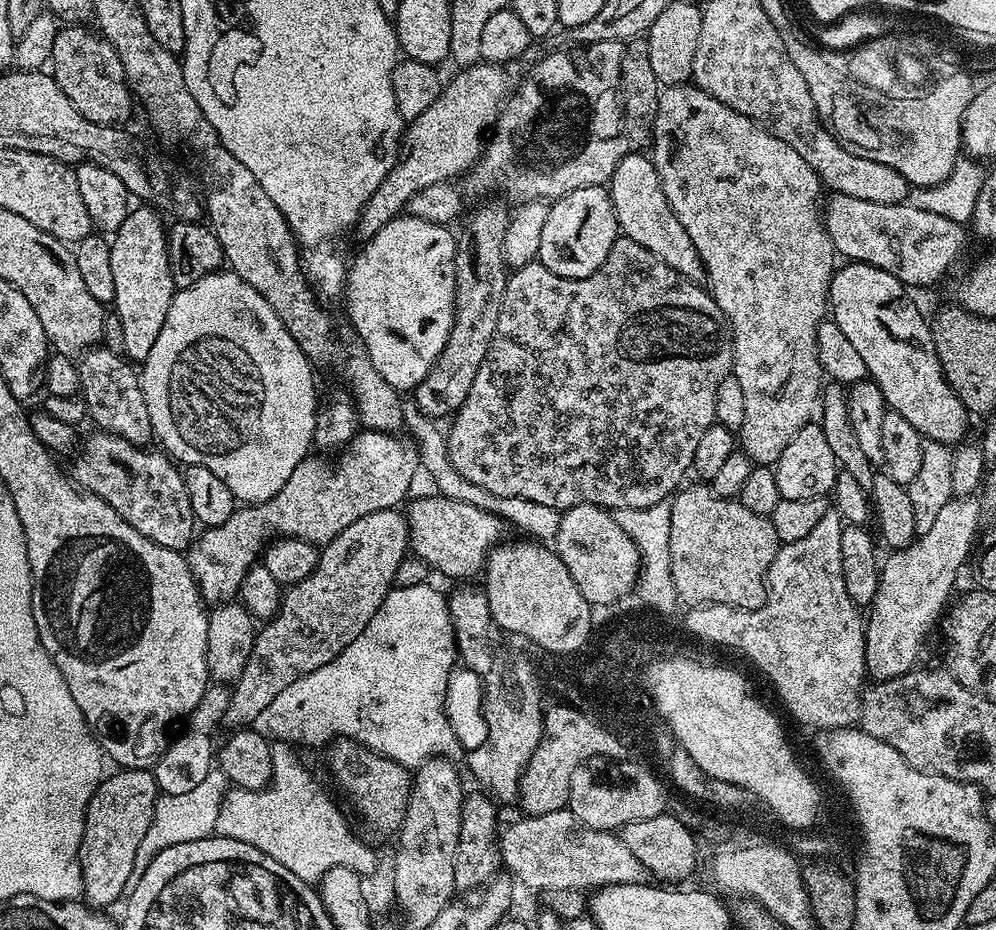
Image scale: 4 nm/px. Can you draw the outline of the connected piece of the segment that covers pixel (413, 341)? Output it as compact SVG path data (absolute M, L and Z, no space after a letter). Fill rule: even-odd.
M401 214L395 216L390 222L386 222L386 226L382 226L382 230L378 230L378 234L374 234L374 238L363 241L364 249L353 260L351 257L348 264L342 301L344 300L345 306L348 307L348 320L352 323L353 330L356 331L353 332L355 339L364 343L364 349L370 354L370 362L374 362L374 370L378 370L378 374L382 374L382 378L386 378L389 386L401 394L411 393L426 378L426 374L430 374L434 362L440 357L446 346L446 338L450 338L454 310L456 309L456 236L448 231L449 229L443 224L426 222L417 216Z

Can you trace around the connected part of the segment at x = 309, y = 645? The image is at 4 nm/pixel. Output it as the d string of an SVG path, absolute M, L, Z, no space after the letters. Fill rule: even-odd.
M395 508L374 510L374 514L366 514L366 518L358 518L358 522L350 522L342 534L338 534L329 544L320 548L318 566L302 582L289 584L283 589L280 597L280 608L264 629L255 633L248 661L244 664L242 674L234 682L231 689L223 727L228 730L240 730L245 726L255 725L258 714L286 690L293 682L298 682L306 674L314 674L318 666L326 666L326 662L334 662L362 630L370 623L370 618L378 614L378 606L386 598L386 594L395 585L396 571L402 566L405 556L409 555L408 521L403 511Z

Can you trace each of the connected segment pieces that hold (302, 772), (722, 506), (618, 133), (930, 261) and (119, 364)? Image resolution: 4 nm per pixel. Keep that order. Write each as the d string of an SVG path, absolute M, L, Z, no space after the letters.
M288 742L272 744L272 780L267 788L229 787L227 794L222 798L222 810L218 810L215 835L234 838L238 842L246 842L262 850L262 854L274 858L278 866L286 866L286 870L290 870L290 874L300 880L318 882L335 868L354 870L361 878L368 878L376 868L375 854L348 829L343 814L316 785L315 778L300 765L300 756L292 748L295 747Z
M700 482L695 483L696 484L692 485L689 483L687 486L681 487L670 500L672 505L672 509L670 510L670 570L674 574L674 586L676 587L677 597L679 597L683 603L685 600L685 605L688 606L726 604L730 608L761 608L764 604L766 594L768 593L768 571L782 543L774 530L771 519L760 514L753 514L750 510L746 510L746 506L742 506L739 499L719 496L717 492L712 491L711 487L705 486Z
M611 40L610 42L594 42L593 44L585 44L583 46L572 46L569 47L569 52L552 52L549 56L542 57L533 68L529 67L516 91L504 103L504 109L500 112L499 118L497 118L490 135L487 137L483 152L480 153L475 164L468 169L463 177L463 191L467 195L469 192L472 196L484 196L480 198L505 196L505 198L500 198L507 201L509 205L519 206L521 204L528 204L532 200L543 200L545 202L558 200L574 190L582 190L582 186L607 185L612 179L618 162L622 162L622 158L628 155L630 151L628 139L622 131L622 113L620 111L620 67L622 66L624 45L625 41Z
M832 192L829 197L823 201L822 215L837 253L845 256L845 261L886 270L909 289L928 288L938 283L964 252L964 243L969 236L964 224L918 210L907 202L866 202L866 198L850 198L850 194L841 192Z
M103 346L89 348L83 353L79 357L78 367L79 395L83 399L87 419L92 419L101 432L109 432L131 444L147 445L153 439L150 410L146 410L146 398L142 398L137 369L121 353Z

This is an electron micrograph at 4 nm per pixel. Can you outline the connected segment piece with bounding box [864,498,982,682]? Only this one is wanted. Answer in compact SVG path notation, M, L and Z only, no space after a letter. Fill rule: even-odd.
M953 498L942 506L930 530L919 533L907 547L889 551L889 556L883 557L878 590L870 605L872 613L867 613L864 629L867 675L873 681L896 680L917 667L916 659L928 631L935 624L937 627L953 599L952 587L972 552L980 512L979 499Z

